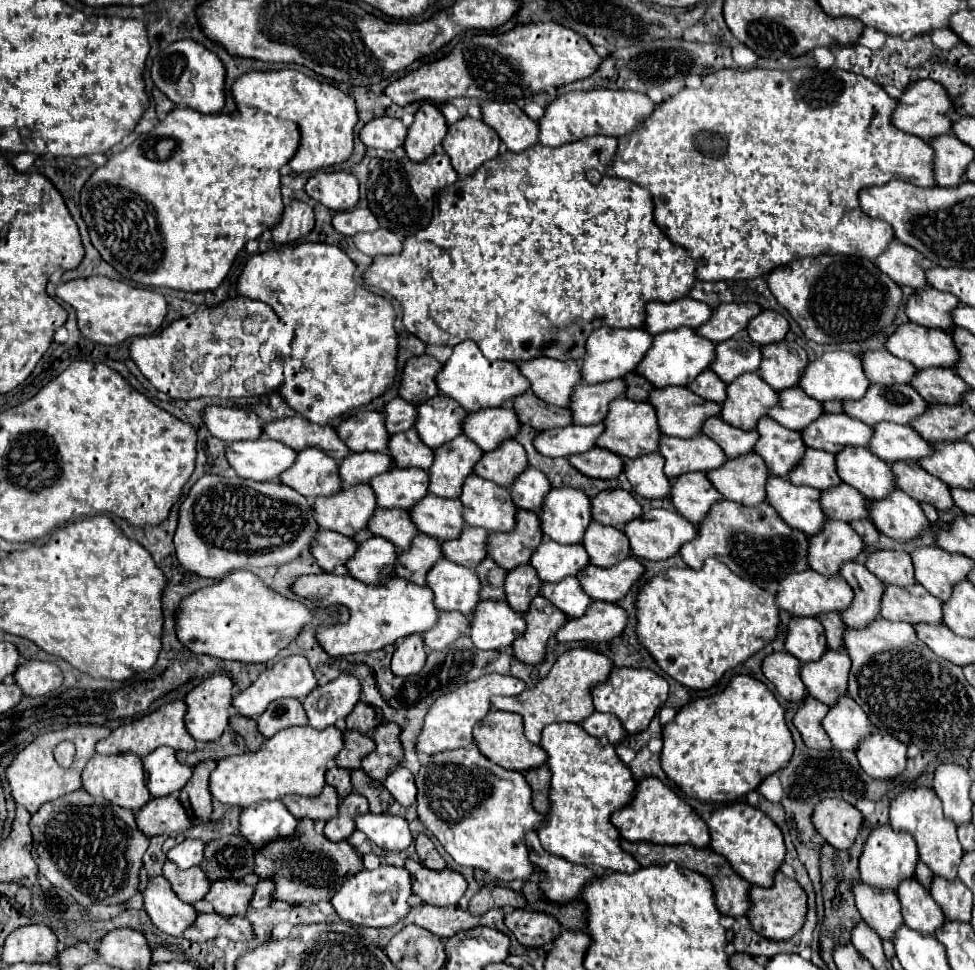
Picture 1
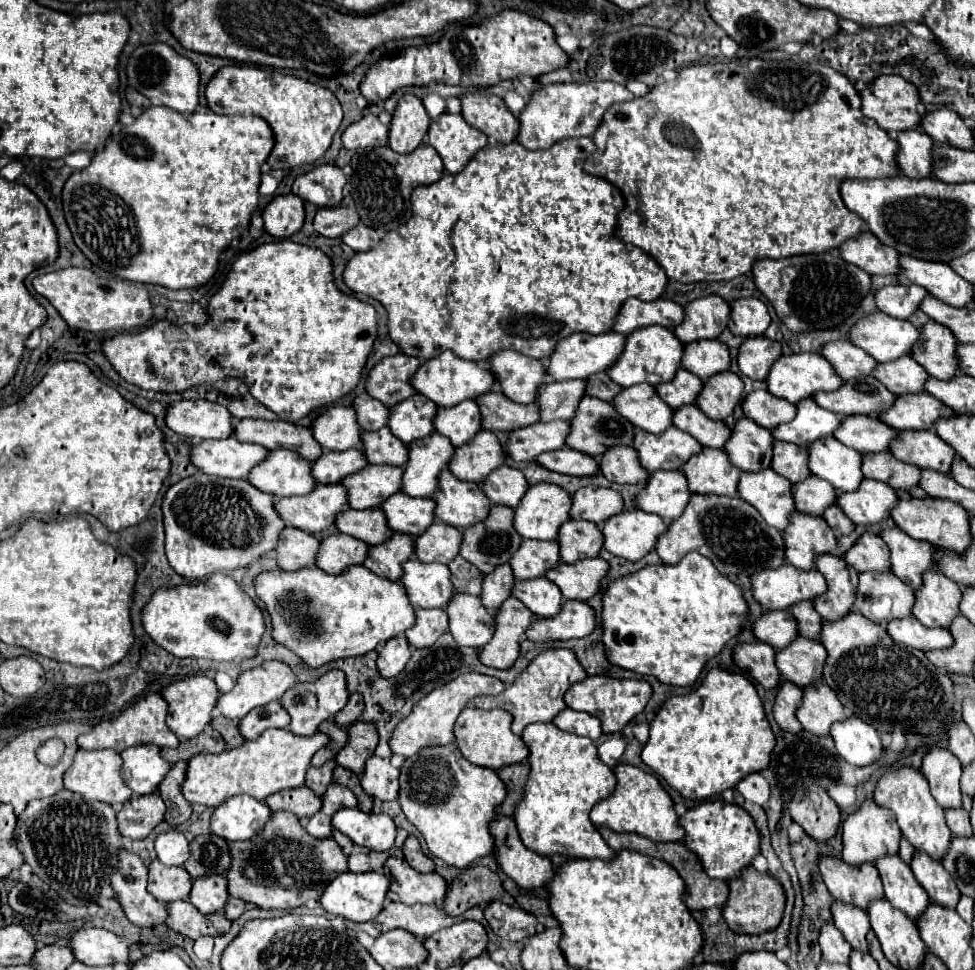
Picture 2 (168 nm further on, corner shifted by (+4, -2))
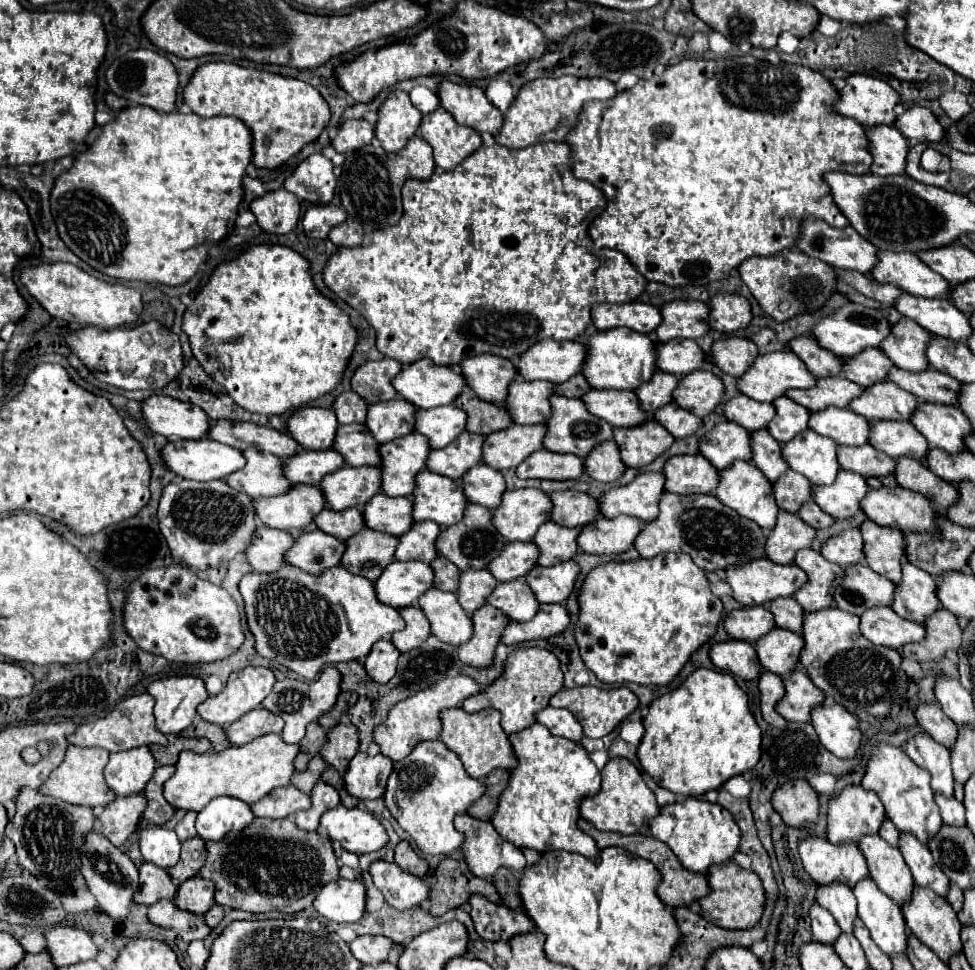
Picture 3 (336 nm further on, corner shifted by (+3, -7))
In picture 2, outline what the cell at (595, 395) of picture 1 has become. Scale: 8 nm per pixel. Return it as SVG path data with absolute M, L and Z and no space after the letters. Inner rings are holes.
M553 381L549 385L543 385L539 389L539 397L537 397L537 405L541 409L541 421L571 421L571 417L575 417L575 409L579 407L581 397L585 397L585 389L587 389L587 381Z

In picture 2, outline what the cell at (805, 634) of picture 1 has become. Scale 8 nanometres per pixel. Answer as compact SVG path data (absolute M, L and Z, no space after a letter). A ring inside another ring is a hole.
M765 611L753 625L753 633L759 641L775 649L785 649L799 637L799 625L795 625L795 619L787 611Z

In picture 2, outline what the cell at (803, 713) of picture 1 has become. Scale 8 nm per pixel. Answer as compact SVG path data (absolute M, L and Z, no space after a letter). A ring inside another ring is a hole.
M783 681L779 691L777 691L777 701L775 701L775 707L773 707L773 713L775 713L775 721L779 723L779 727L783 731L789 731L789 733L801 733L803 727L799 725L799 719L795 717L795 709L799 707L799 701L803 697L803 691L789 683L789 681Z

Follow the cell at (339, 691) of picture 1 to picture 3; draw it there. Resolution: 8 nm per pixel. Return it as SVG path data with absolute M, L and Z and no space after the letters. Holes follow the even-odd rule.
M334 666L324 668L322 674L318 676L318 680L312 680L312 682L284 678L284 680L278 680L274 684L272 694L268 694L268 698L264 698L264 702L260 706L274 712L274 714L278 714L280 718L284 718L286 724L284 724L284 730L280 734L282 740L286 744L298 744L306 734L306 726L310 722L316 722L322 714L326 714L334 706L334 702L340 694L340 680L342 680L340 672Z

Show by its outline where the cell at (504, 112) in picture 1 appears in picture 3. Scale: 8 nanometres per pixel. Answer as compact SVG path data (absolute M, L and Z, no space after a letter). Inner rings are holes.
M442 80L438 84L440 106L448 110L456 122L474 128L476 132L496 134L502 126L502 112L486 98L484 90L470 84Z

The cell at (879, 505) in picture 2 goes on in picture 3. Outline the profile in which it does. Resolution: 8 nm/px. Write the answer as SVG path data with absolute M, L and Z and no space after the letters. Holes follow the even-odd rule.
M840 470L836 484L812 486L812 500L832 518L850 518L860 510L860 500L866 496L868 484L860 474Z

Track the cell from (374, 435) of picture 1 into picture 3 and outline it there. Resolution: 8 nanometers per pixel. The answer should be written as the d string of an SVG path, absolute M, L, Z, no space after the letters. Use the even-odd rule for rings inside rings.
M298 408L286 422L288 434L306 450L328 450L336 436L338 420L328 408Z

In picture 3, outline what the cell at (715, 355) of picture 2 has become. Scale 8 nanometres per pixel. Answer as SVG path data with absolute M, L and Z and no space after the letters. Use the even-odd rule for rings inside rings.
M676 338L676 342L656 342L656 368L684 376L704 368L704 352L690 338Z

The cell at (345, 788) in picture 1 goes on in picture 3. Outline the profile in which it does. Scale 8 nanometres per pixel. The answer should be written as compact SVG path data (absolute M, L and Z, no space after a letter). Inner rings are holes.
M316 754L316 758L312 758L312 762L308 762L308 768L304 772L294 772L292 776L292 786L296 786L298 790L302 790L304 794L310 794L314 784L320 780L324 768L328 764L322 760L322 756Z

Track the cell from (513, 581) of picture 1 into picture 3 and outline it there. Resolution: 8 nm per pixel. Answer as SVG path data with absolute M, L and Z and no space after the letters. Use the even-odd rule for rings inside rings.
M464 570L458 578L458 602L468 614L472 614L478 606L486 604L488 594L496 586L496 578L488 570Z

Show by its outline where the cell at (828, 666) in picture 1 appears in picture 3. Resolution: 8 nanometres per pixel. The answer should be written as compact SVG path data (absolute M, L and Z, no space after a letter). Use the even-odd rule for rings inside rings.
M776 628L764 634L764 638L758 638L754 642L758 660L762 668L786 676L798 666L798 656L804 646L804 640L800 634L792 634L790 630Z

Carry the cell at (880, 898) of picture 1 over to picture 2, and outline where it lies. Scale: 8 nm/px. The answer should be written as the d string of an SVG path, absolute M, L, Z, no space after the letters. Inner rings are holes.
M821 859L819 869L823 873L823 881L829 893L843 901L861 907L867 911L867 905L875 899L883 899L883 883L879 881L879 873L873 865L861 865L851 869L841 859Z

